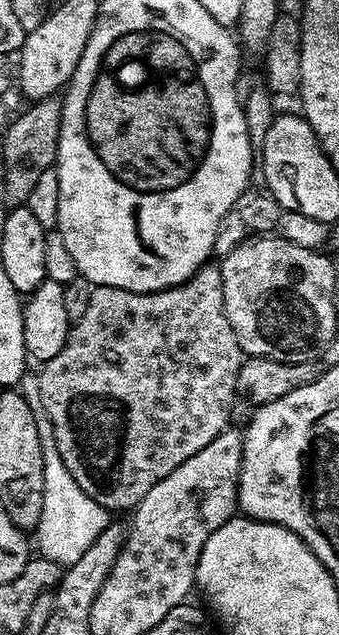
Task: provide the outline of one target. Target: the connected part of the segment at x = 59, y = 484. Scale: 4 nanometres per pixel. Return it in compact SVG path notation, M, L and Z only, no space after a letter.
M27 372L22 376L19 389L23 400L31 408L35 415L35 425L39 427L39 444L43 448L43 516L39 520L35 531L35 546L39 549L40 557L47 560L55 560L55 564L67 567L75 564L91 544L95 544L95 538L103 528L107 528L111 521L110 511L104 510L79 484L75 484L75 476L67 472L67 464L59 456L55 448L55 432L51 428L51 420L43 408L43 400L39 396L39 380L37 374Z

